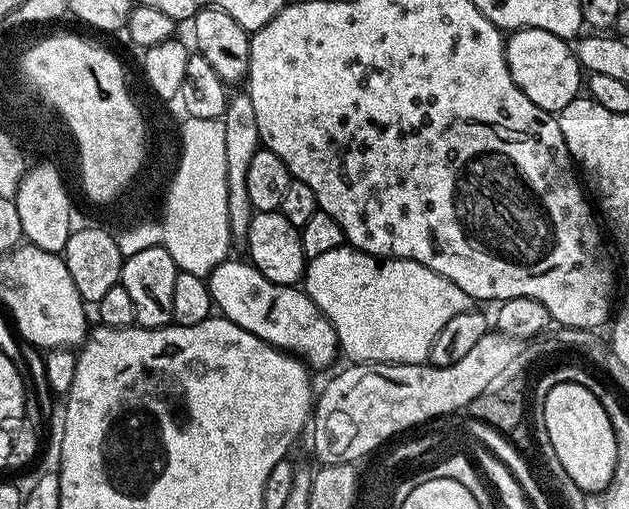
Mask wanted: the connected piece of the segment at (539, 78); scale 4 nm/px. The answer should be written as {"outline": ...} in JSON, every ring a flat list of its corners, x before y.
{"outline":[[512,30,505,43,505,58,511,79,515,79,519,91,523,91,523,95,527,95,535,107,543,107,543,111,556,115,582,92,583,70,577,62,574,46,549,31]]}

